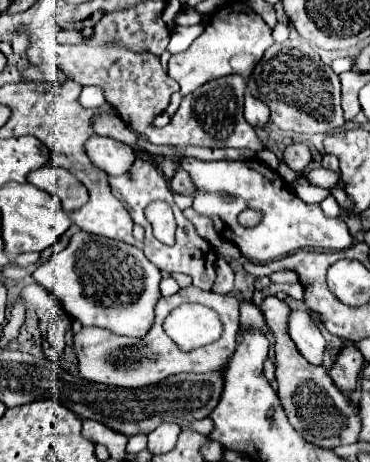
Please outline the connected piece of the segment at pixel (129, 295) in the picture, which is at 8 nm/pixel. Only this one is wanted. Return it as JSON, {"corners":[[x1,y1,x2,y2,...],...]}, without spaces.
{"corners":[[78,231,66,249,36,267,32,277,84,327,102,327,134,339,146,337,154,323,154,305,162,297,160,269,146,259,140,247,84,231]]}

